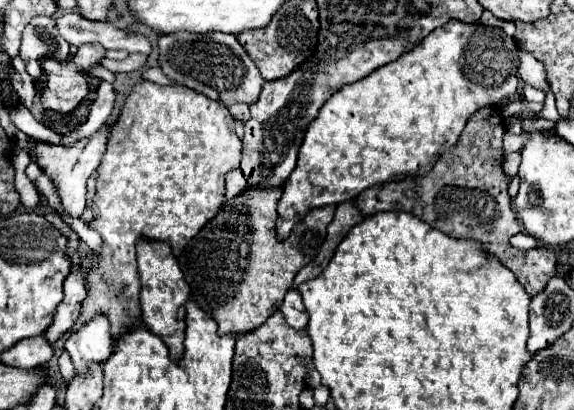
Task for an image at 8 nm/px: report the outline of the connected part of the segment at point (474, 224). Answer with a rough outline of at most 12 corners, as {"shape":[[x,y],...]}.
{"shape":[[496,107],[468,119],[422,177],[374,185],[362,215],[408,211],[482,241],[534,297],[556,273],[522,227],[504,173]]}

